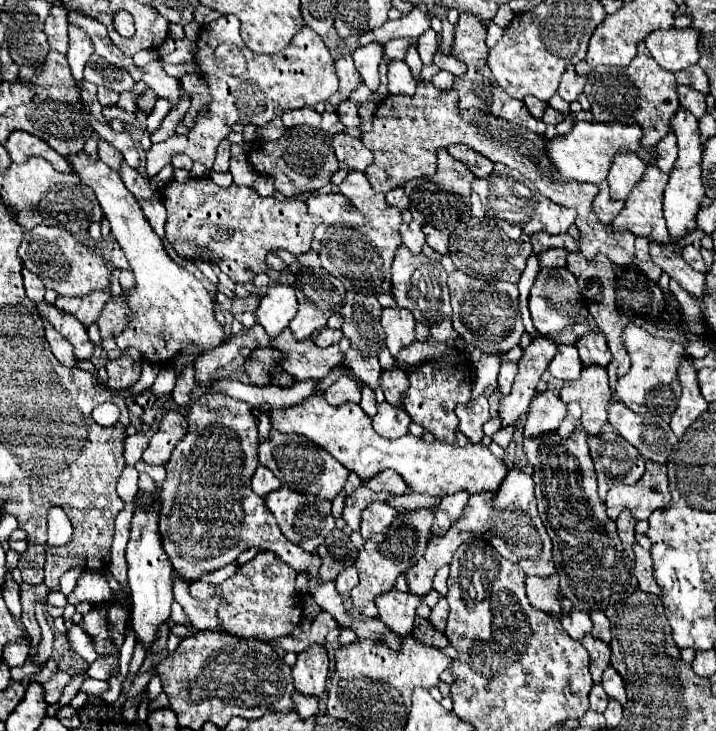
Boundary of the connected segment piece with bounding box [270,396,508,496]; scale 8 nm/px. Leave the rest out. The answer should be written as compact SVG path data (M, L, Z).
M310 396L302 404L290 408L274 408L270 412L270 418L274 428L282 432L298 432L314 440L342 466L354 470L362 482L390 468L398 472L414 492L446 496L466 490L470 494L480 494L496 490L508 472L508 466L492 456L490 448L484 444L468 442L468 446L462 448L458 444L444 444L438 440L424 442L422 438L416 438L412 434L388 440L374 432L372 418L366 416L358 404L346 402L342 406L330 406L324 396Z

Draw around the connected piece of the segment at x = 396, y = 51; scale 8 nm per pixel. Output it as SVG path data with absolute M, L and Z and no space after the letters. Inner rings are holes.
M400 38L400 40L390 40L388 44L386 44L386 60L390 62L390 60L404 60L404 56L406 56L406 52L408 52L408 48L410 46L416 46L418 44L418 40L414 40L414 38Z

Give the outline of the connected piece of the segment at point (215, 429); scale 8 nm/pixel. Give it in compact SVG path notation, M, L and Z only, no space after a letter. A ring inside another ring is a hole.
M204 394L200 400L196 400L190 410L188 410L188 434L182 438L182 442L178 444L178 450L174 450L174 458L170 458L170 462L166 464L166 480L162 486L162 494L160 494L160 520L158 520L158 532L162 536L162 548L176 572L176 576L180 576L184 582L192 584L196 580L200 580L204 574L214 572L230 562L234 562L244 550L256 546L260 550L270 550L274 554L278 554L288 566L292 566L298 574L306 574L308 582L310 582L310 596L316 600L316 604L334 616L334 620L342 626L342 628L350 628L358 634L358 638L362 640L372 640L372 642L382 642L392 650L400 650L402 648L402 640L396 634L390 634L390 628L386 624L382 624L382 620L358 620L352 618L344 606L342 596L336 592L334 582L320 582L320 566L322 566L322 558L318 558L318 554L310 554L304 552L300 546L292 544L290 540L286 540L286 536L280 532L278 522L274 518L274 514L268 510L266 500L258 494L252 492L250 488L250 480L258 468L258 418L254 414L254 406L240 402L236 398L230 398L228 394Z

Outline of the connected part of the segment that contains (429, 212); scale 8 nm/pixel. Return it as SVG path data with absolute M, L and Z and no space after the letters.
M444 148L438 150L438 172L430 178L416 178L406 182L404 190L410 198L408 210L414 220L422 226L434 226L438 230L452 232L458 224L466 224L470 220L470 184L476 176L470 172L466 164L452 158Z

